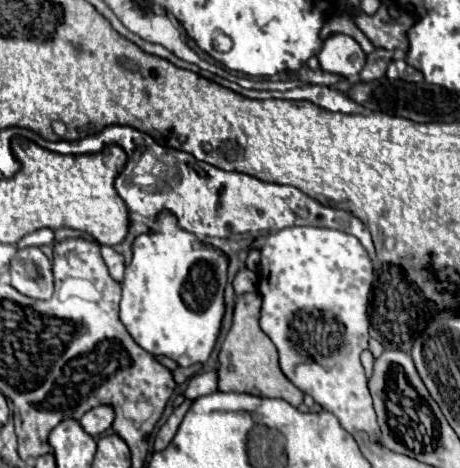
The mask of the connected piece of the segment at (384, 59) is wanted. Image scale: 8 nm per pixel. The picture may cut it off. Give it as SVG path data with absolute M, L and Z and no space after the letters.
M378 48L372 54L368 54L366 64L364 64L362 72L360 72L360 80L362 82L372 82L372 80L382 78L386 74L386 68L388 68L392 56L394 56L394 52L384 50L384 48Z

